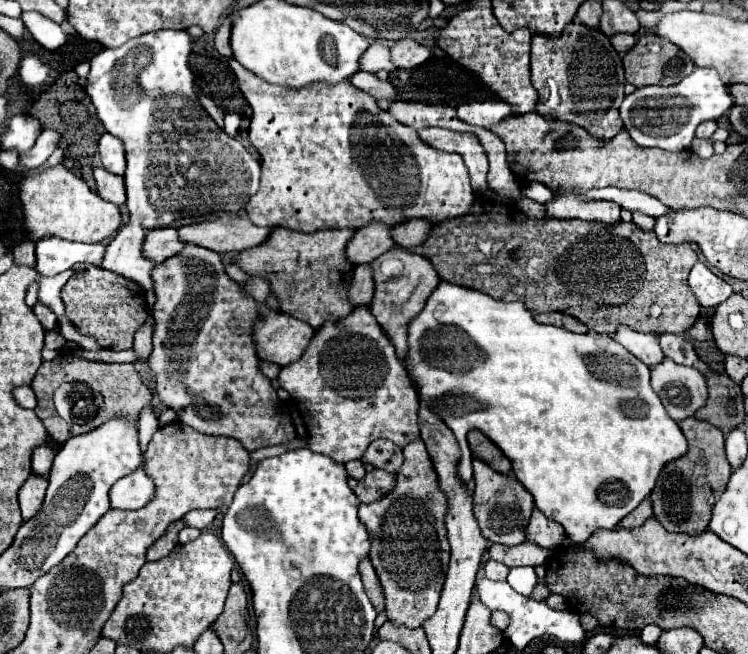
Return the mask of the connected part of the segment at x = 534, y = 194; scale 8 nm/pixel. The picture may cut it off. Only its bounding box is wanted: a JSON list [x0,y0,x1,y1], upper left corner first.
[522,183,554,205]

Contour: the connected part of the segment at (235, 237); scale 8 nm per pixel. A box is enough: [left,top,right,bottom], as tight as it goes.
[178,217,268,253]

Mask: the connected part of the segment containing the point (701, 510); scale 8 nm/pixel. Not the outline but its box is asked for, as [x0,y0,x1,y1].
[650,417,732,535]

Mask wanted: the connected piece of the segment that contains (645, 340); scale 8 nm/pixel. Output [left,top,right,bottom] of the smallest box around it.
[614,327,664,367]

